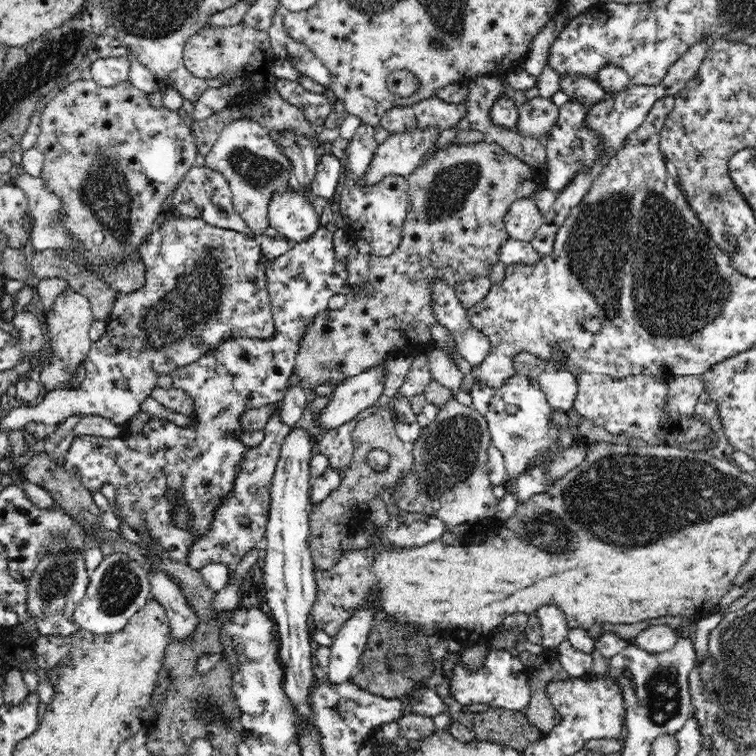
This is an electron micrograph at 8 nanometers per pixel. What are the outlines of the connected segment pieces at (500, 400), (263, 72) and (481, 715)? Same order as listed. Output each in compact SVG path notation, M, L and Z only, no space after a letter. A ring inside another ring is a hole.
M525 375L508 378L500 388L477 386L469 392L473 398L472 406L488 421L491 444L503 454L505 469L509 475L504 484L505 488L515 494L519 504L526 502L534 494L546 492L548 486L554 482L548 481L546 475L554 455L550 455L539 465L532 465L532 458L552 449L561 438L560 427L550 423L550 414L554 408L548 403L547 395ZM506 406L518 406L518 410L514 414L509 414Z
M242 22L231 27L205 26L184 45L183 61L192 76L201 79L222 79L226 84L230 79L248 79L248 90L240 92L238 96L228 100L230 107L240 108L244 118L250 118L270 131L296 131L312 141L316 141L317 134L314 125L305 117L305 114L293 104L286 102L279 95L275 84L278 80L273 73L275 60L278 58L269 41L270 32L258 30Z
M490 707L486 712L478 712L472 718L472 729L475 737L492 742L500 742L514 750L523 751L529 744L542 738L541 730L532 725L523 712Z

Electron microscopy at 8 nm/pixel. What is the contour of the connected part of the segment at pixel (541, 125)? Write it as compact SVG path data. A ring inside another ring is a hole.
M535 97L528 99L518 109L517 132L532 135L548 134L559 117L559 107L552 103L551 98Z

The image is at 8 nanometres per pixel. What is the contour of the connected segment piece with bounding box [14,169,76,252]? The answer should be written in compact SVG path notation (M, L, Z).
M19 170L14 180L14 185L20 188L28 198L29 215L34 219L32 236L29 242L35 252L48 248L64 246L76 246L71 234L65 234L64 226L61 226L60 198L48 191L40 176L28 175L28 172Z

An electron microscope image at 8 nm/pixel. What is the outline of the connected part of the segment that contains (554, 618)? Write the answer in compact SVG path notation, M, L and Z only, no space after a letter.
M554 604L539 606L536 615L540 621L543 642L542 647L556 649L560 643L567 640L568 623L566 615Z

